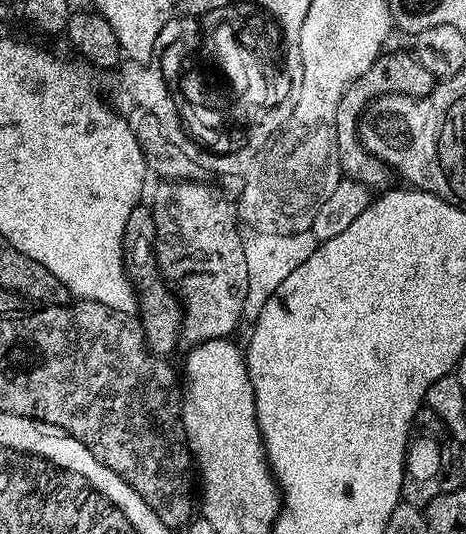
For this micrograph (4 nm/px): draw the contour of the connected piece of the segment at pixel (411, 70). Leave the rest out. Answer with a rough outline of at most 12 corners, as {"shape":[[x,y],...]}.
{"shape":[[410,50],[380,54],[337,105],[342,174],[372,189],[389,168],[359,142],[377,95],[428,95],[437,82]]}

